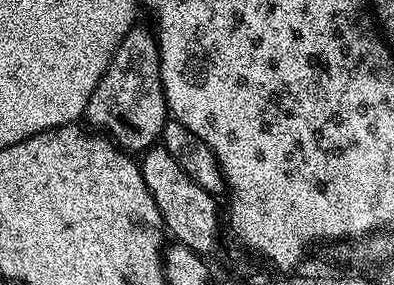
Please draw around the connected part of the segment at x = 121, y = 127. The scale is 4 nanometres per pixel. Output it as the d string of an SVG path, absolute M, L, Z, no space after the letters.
M132 26L126 33L126 37L122 37L118 49L114 49L114 57L110 57L110 65L106 69L106 73L102 73L83 114L83 118L88 119L87 126L89 128L103 133L117 147L122 147L129 153L143 153L153 146L163 136L164 126L170 118L168 102L160 80L160 54L156 37L149 28L147 31L146 28L140 26Z

